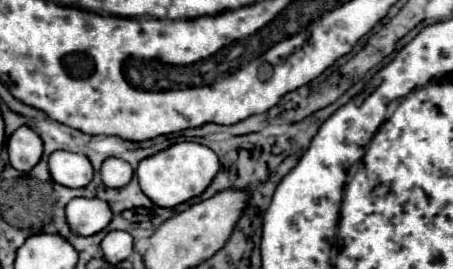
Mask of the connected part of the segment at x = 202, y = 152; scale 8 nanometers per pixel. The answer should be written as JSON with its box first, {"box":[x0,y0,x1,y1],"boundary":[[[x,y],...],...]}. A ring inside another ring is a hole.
{"box":[137,142,219,208],"boundary":[[[181,142],[181,144],[169,146],[167,150],[157,152],[151,158],[141,160],[137,168],[137,178],[143,194],[155,206],[175,208],[195,196],[201,196],[217,172],[219,172],[219,158],[213,150],[197,142]]]}

